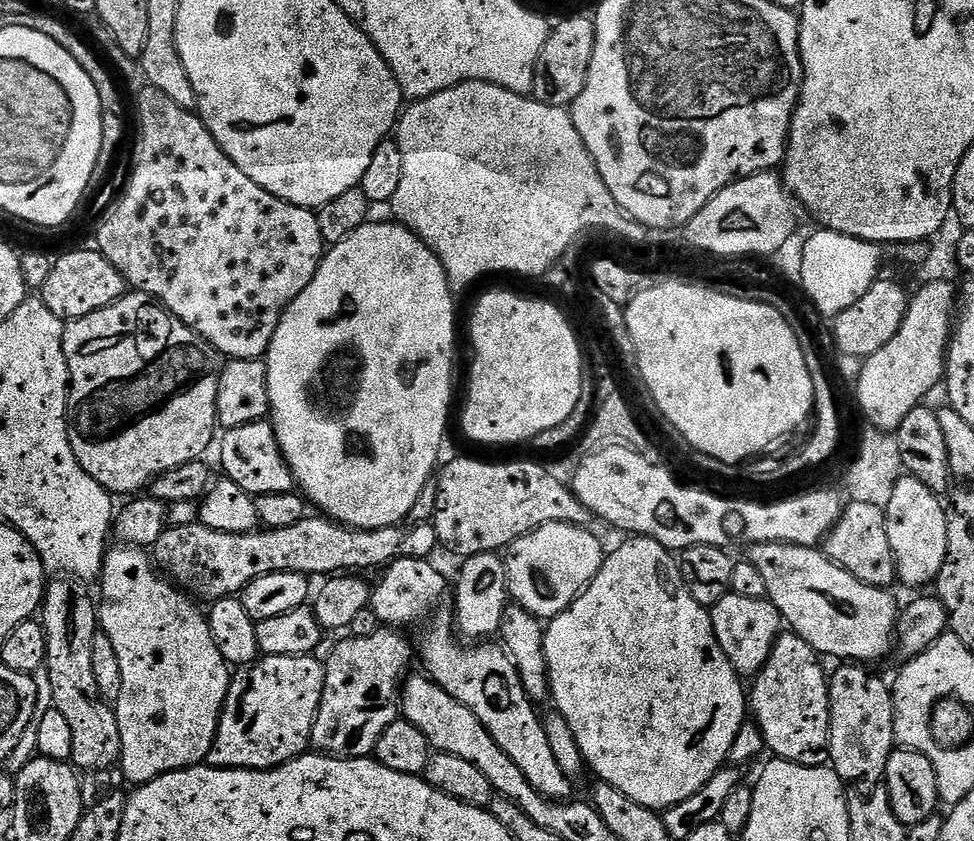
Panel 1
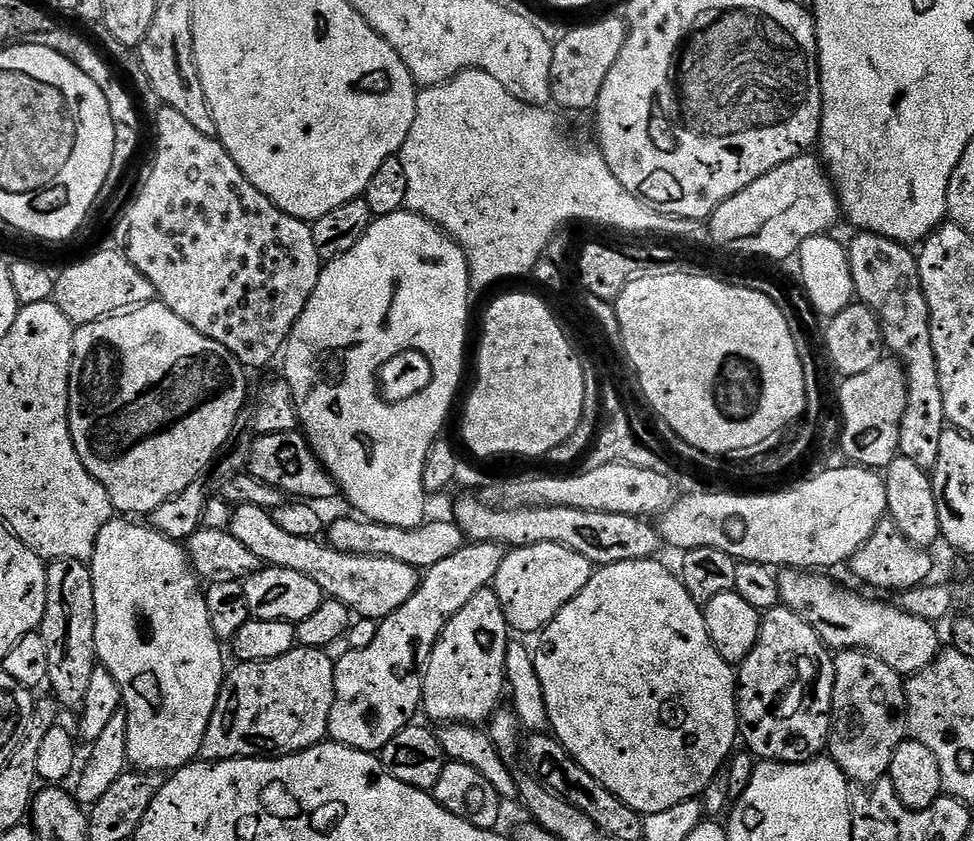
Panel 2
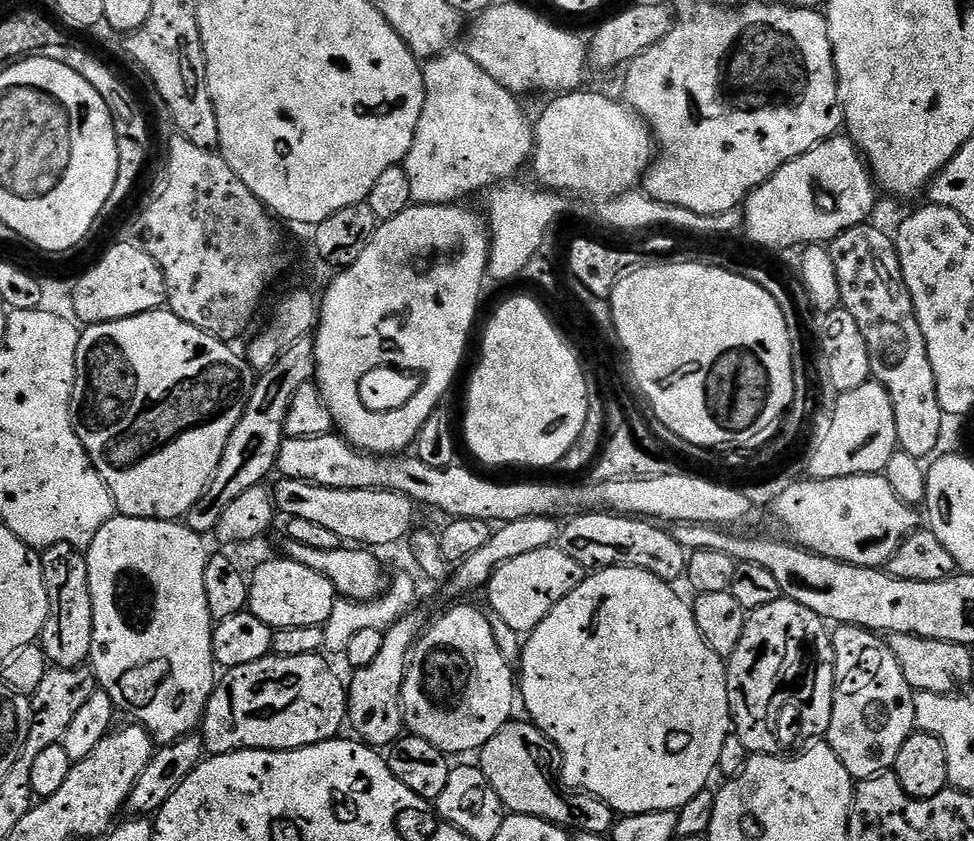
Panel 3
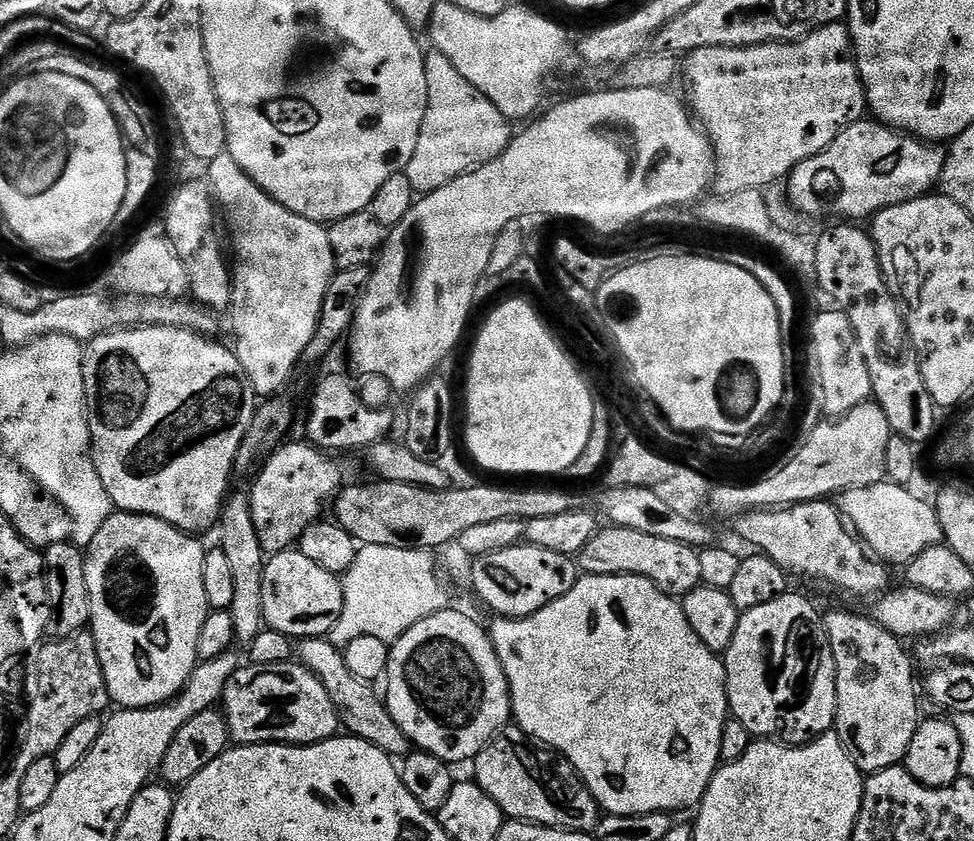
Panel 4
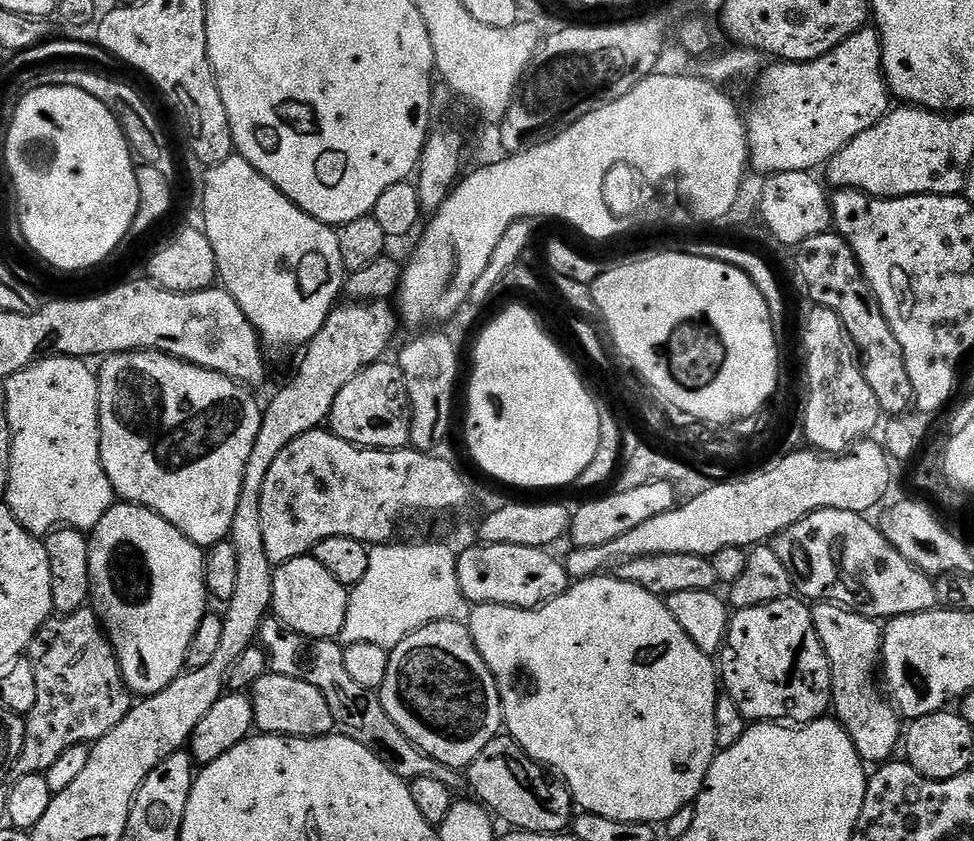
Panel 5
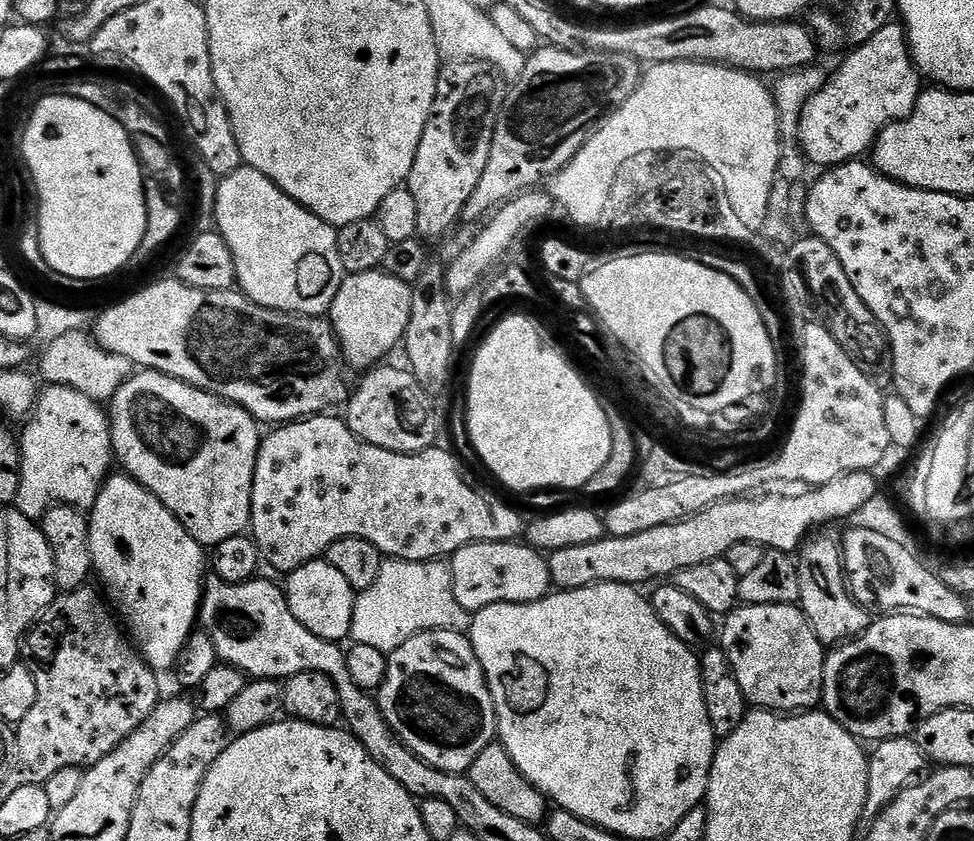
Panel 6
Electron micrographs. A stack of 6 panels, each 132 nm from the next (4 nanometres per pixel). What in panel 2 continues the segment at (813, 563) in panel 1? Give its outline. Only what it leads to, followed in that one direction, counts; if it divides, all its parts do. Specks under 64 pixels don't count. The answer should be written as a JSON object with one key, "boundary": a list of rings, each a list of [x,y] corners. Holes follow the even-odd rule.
{"boundary":[[[787,567],[779,573],[783,607],[797,612],[816,629],[822,642],[832,650],[859,650],[877,656],[901,677],[913,676],[930,666],[942,651],[937,625],[904,611],[903,607],[863,600],[856,592],[831,580],[831,575],[816,570]]]}

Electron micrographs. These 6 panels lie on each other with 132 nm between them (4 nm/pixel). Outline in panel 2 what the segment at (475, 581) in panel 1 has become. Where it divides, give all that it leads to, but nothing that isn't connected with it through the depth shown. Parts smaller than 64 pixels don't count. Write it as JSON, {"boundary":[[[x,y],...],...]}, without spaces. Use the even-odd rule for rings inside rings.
{"boundary":[[[495,587],[483,588],[450,618],[430,654],[422,686],[423,715],[437,720],[440,726],[480,726],[491,721],[496,709],[501,707],[500,695],[506,692],[504,663],[509,643],[510,629]]]}

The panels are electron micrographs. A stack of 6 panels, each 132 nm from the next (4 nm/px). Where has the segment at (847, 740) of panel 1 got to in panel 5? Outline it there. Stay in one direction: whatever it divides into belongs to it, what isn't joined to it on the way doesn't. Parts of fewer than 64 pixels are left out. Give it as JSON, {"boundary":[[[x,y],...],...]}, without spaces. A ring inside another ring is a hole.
{"boundary":[[[831,602],[817,603],[812,608],[812,617],[814,630],[832,667],[835,719],[850,734],[865,765],[879,766],[889,763],[902,744],[902,717],[882,695],[882,688],[877,680],[878,669],[882,664],[881,625],[866,618],[861,612],[841,608],[839,604]]]}

